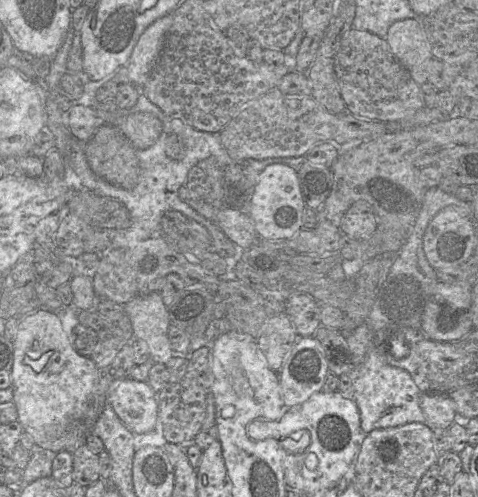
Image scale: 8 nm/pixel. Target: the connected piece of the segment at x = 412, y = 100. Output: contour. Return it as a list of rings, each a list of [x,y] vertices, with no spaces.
[[[352,28],[343,37],[334,59],[334,71],[347,111],[362,119],[399,123],[425,106],[420,89],[391,53],[385,39]]]

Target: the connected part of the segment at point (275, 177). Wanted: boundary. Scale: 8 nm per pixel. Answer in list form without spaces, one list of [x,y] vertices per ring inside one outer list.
[[[283,163],[266,166],[249,195],[248,214],[259,239],[264,241],[288,241],[294,238],[302,229],[306,208],[297,170]]]

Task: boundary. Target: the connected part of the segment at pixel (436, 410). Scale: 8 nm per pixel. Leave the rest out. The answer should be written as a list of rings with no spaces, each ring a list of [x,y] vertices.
[[[423,393],[421,407],[426,424],[432,429],[448,429],[458,415],[454,402],[447,396],[437,393]]]

